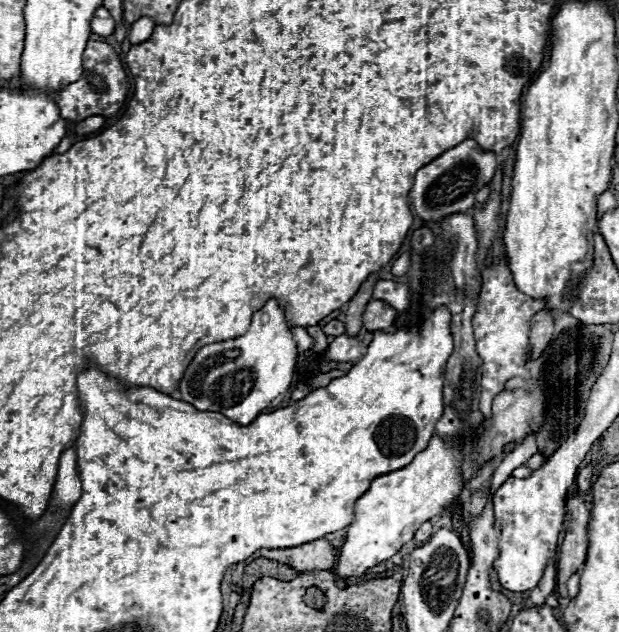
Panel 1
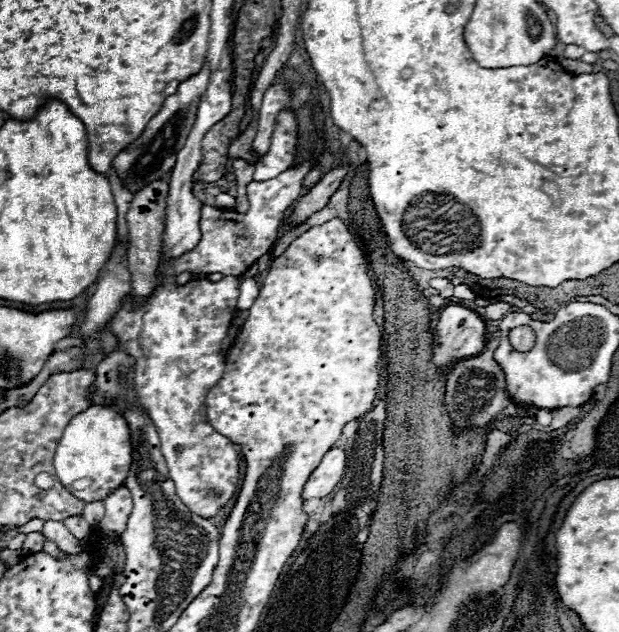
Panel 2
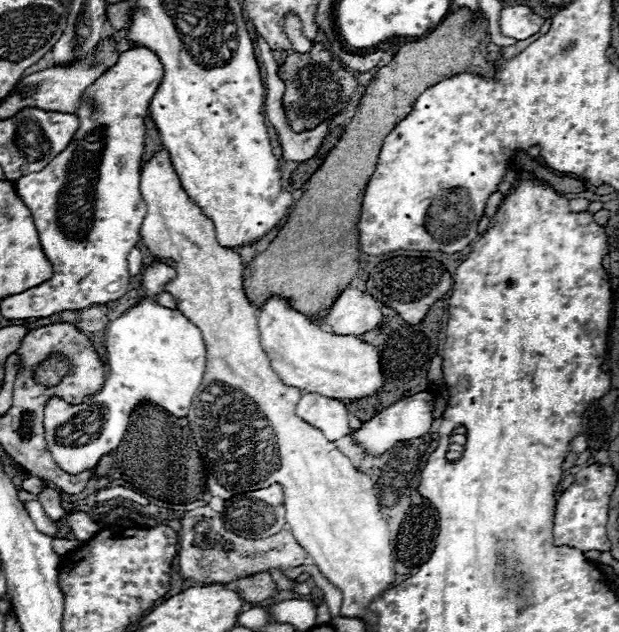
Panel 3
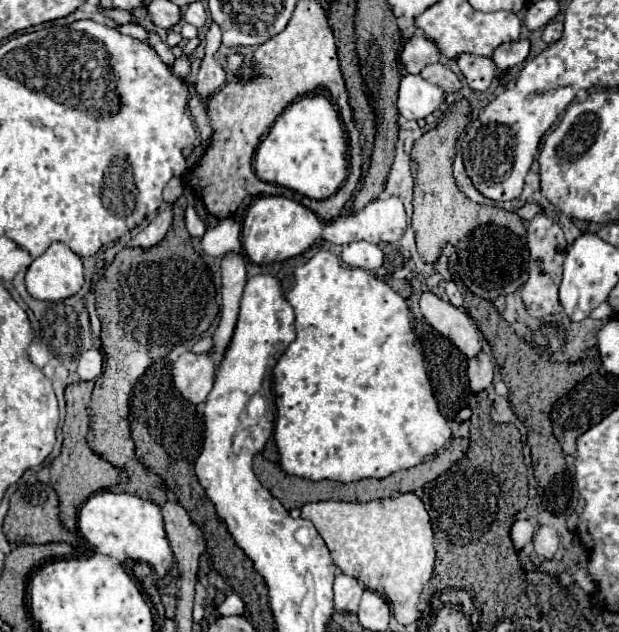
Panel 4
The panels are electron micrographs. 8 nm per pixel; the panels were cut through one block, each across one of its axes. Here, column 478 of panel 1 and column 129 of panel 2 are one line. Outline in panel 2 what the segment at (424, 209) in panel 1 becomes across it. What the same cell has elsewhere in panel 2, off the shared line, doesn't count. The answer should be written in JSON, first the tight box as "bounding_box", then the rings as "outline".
{"bounding_box":[112,62,210,194],"outline":[[[204,62],[204,66],[200,68],[198,74],[184,80],[178,86],[176,94],[172,94],[164,100],[160,112],[148,122],[144,134],[114,158],[112,166],[116,170],[116,176],[132,194],[136,194],[148,182],[162,178],[166,172],[170,172],[174,168],[176,154],[182,150],[182,146],[184,146],[184,142],[186,142],[186,138],[196,122],[198,102],[200,102],[202,94],[206,92],[208,82],[210,82],[210,66],[208,66],[208,62]]]}

